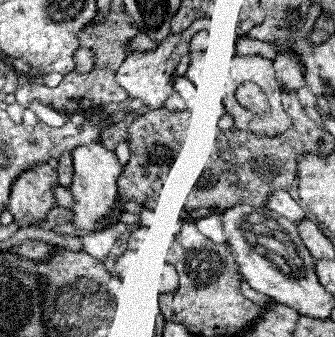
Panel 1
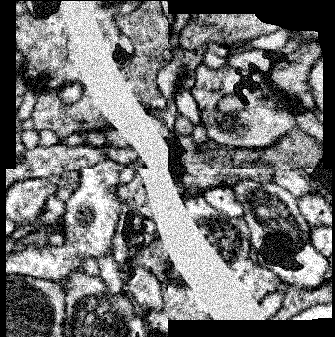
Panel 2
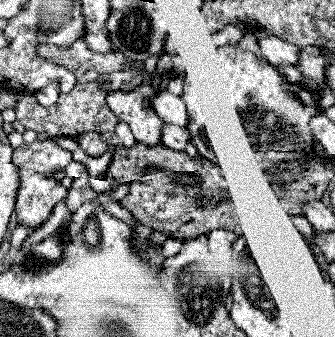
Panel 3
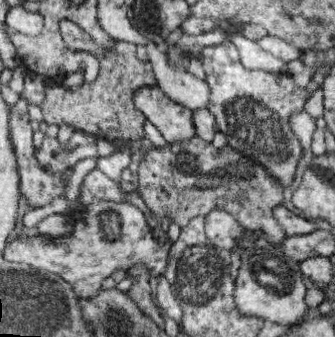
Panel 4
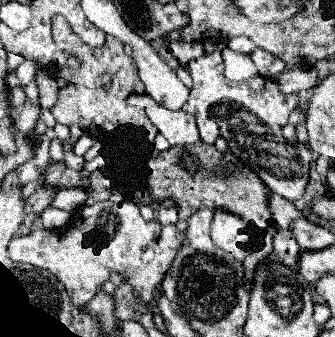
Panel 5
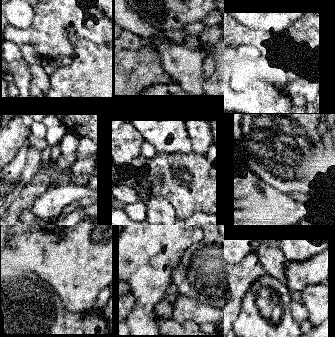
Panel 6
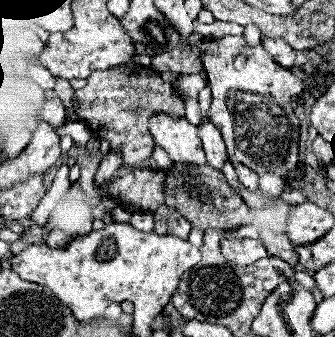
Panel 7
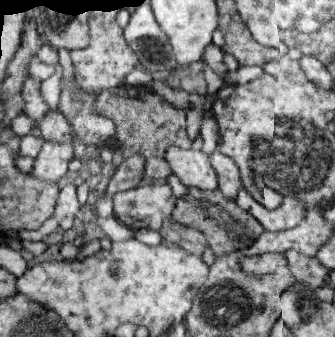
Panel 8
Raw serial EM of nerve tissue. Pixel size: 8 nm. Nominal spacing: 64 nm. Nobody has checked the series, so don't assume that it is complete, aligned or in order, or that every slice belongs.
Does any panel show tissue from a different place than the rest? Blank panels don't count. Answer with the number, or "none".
none

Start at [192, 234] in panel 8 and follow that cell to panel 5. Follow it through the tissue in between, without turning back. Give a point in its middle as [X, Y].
[168, 212]

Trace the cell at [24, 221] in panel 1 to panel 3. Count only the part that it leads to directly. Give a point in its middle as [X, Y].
[36, 198]

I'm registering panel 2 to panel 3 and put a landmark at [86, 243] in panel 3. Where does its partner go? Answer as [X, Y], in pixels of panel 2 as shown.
[80, 229]

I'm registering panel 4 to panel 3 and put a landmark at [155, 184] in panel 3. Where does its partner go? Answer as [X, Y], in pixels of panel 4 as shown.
[160, 170]

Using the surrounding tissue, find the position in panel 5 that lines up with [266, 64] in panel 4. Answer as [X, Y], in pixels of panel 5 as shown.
[250, 72]

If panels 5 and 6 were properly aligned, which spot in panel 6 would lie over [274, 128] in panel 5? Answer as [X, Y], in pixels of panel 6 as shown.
[306, 130]

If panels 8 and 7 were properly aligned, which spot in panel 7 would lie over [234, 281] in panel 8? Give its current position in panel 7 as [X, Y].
[223, 269]

